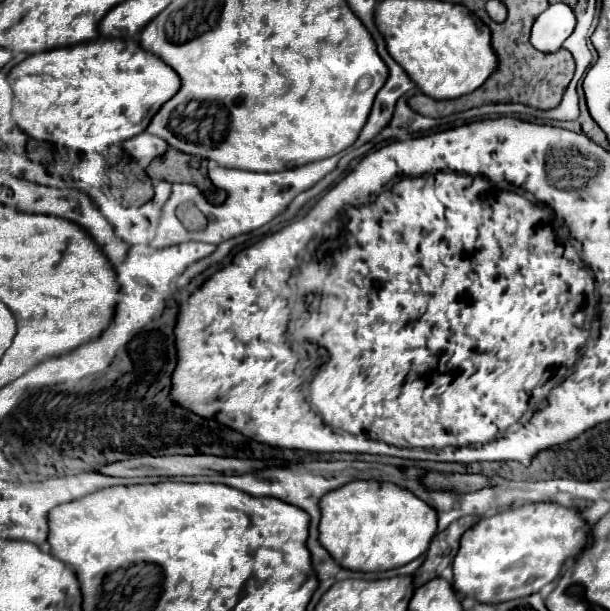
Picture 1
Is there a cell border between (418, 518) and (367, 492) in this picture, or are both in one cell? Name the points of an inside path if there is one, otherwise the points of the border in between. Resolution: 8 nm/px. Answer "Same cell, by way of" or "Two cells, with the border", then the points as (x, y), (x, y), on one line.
Same cell, by way of (390, 509)

